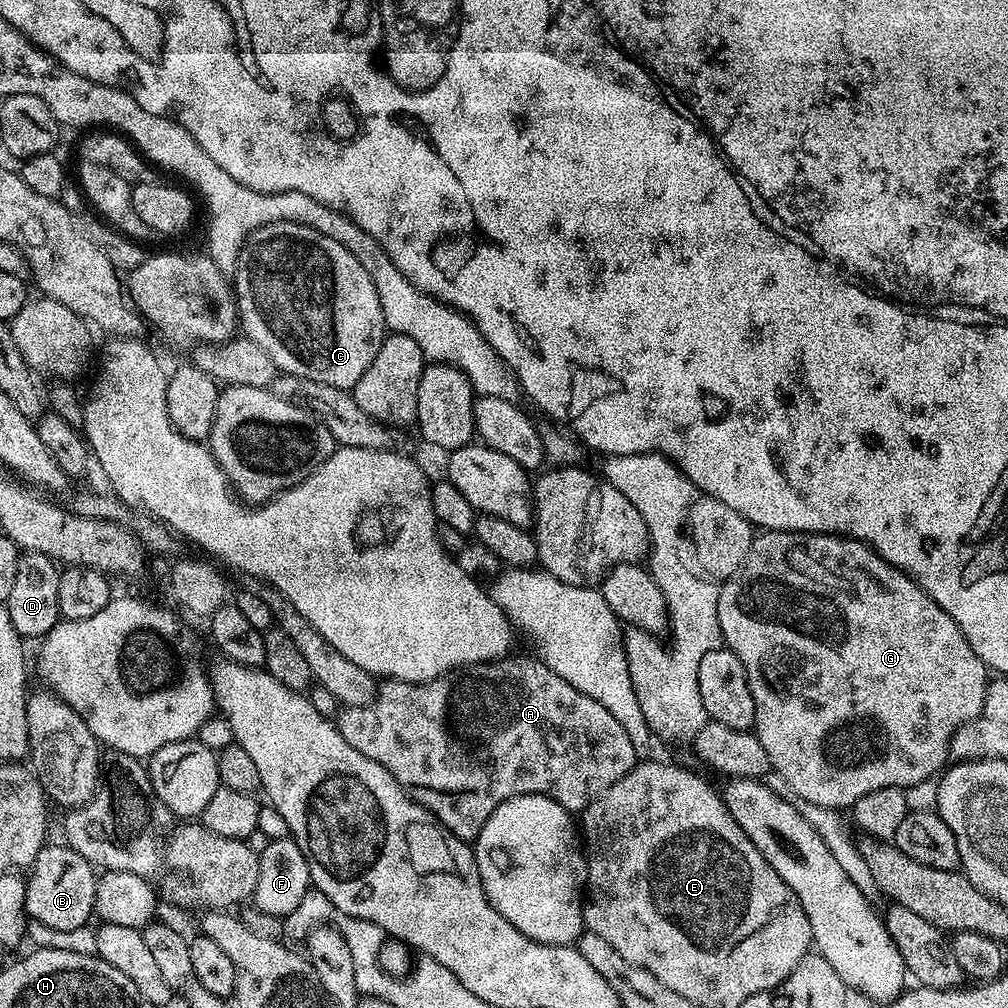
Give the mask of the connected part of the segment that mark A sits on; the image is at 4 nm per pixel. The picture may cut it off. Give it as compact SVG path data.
M511 656L487 661L481 668L465 666L453 671L451 675L445 674L428 680L424 684L385 679L379 685L371 704L366 704L361 708L345 707L344 713L341 711L334 720L342 738L346 738L346 742L350 742L350 746L354 746L354 750L358 750L358 754L366 754L366 758L378 762L378 766L385 768L399 782L406 795L415 804L422 805L424 809L432 813L459 840L475 841L476 837L480 835L482 826L486 826L490 814L494 814L494 810L498 810L498 806L502 806L502 802L515 796L548 796L554 802L562 805L567 812L583 813L584 807L593 798L607 790L614 782L618 782L618 778L625 776L638 763L634 745L630 743L630 734L626 734L626 730L622 730L618 718L614 718L614 714L610 714L610 710L606 710L606 706L602 706L602 702L594 702L594 698L574 690L574 686L570 686L570 682L558 678L558 674L554 674L554 670L550 670L539 659L527 660L524 656Z

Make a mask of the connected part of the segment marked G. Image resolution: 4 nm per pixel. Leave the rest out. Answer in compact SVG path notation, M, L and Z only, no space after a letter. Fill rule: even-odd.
M761 531L753 539L750 554L744 559L740 571L733 579L723 581L719 590L720 635L726 647L744 663L756 707L754 731L758 742L762 742L762 750L766 750L771 771L784 779L785 786L793 792L791 795L797 801L805 800L812 808L848 810L858 802L858 798L862 798L862 794L870 794L870 790L908 789L931 781L949 763L952 736L959 727L982 712L988 699L990 669L984 665L982 658L978 658L978 654L974 654L974 650L970 650L970 642L966 642L954 618L950 618L950 614L946 614L946 610L942 610L942 606L938 606L938 602L934 602L934 598L924 593L908 575L898 571L893 564L887 564L861 540L830 536L823 532Z

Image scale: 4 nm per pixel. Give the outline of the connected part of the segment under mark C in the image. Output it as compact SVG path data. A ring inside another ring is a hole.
M271 224L262 226L257 232L252 233L244 243L244 249L240 251L234 277L234 295L238 324L243 335L247 339L253 340L258 346L262 346L262 350L266 350L266 354L270 354L270 358L276 363L277 369L290 376L310 378L314 382L326 382L326 386L338 386L350 390L358 382L358 378L362 378L362 374L366 374L370 362L374 362L378 350L386 339L382 302L378 302L378 290L374 286L370 274L366 274L362 262L358 262L358 258L354 258L354 254L350 254L350 250L346 250L346 246L334 242L334 238L326 238L326 234L318 234L318 230L310 230L306 226Z

